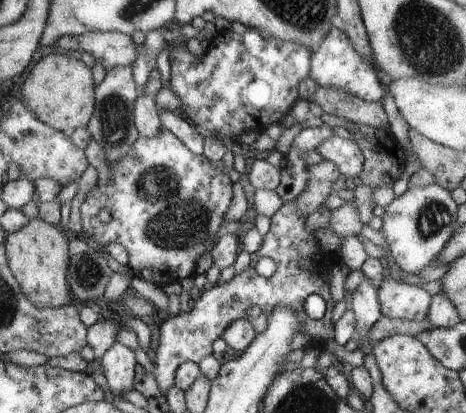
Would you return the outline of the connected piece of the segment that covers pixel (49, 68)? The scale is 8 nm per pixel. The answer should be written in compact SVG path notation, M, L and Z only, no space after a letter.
M48 51L30 70L22 84L22 104L30 108L42 122L52 126L58 132L74 132L76 128L87 128L92 114L96 110L94 78L92 69L84 66L80 60L68 56L58 56Z

